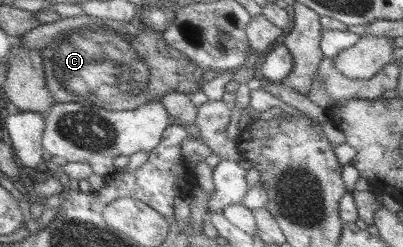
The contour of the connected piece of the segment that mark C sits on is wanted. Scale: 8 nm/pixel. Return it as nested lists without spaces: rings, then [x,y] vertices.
[[[106,25],[80,27],[78,30],[64,31],[63,35],[53,39],[39,53],[45,67],[47,88],[55,103],[79,103],[108,111],[130,111],[151,101],[161,101],[161,97],[173,91],[189,95],[199,92],[203,85],[203,71],[177,49],[167,46],[161,31],[149,28],[129,37]]]

